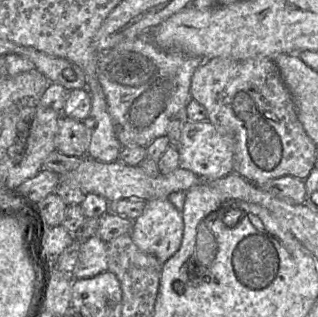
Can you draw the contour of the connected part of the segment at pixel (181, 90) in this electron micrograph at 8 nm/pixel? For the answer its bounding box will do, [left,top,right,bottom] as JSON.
[98,35,205,147]

